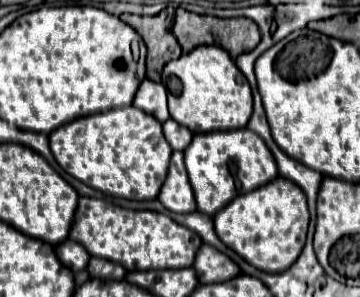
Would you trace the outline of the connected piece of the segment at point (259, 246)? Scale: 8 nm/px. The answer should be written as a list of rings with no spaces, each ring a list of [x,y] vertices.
[[[277,177],[255,191],[235,197],[213,221],[217,237],[247,263],[267,273],[281,273],[293,265],[305,245],[309,211],[301,187],[285,177]]]

